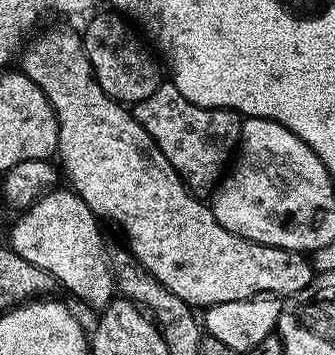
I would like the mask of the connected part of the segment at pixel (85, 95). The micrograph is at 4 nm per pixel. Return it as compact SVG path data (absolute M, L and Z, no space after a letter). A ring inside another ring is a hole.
M56 26L53 30L43 30L41 29L35 36L27 39L26 45L18 54L18 66L26 76L30 76L30 80L34 80L34 84L38 84L38 88L42 88L46 100L50 100L52 111L58 124L56 154L58 155L58 159L60 158L61 163L59 162L59 165L62 167L63 177L66 179L66 182L68 178L67 185L75 190L77 196L95 212L97 219L103 220L105 223L107 223L106 221L113 222L124 233L124 238L128 241L125 242L126 248L138 260L138 264L150 276L154 276L154 280L161 282L167 290L174 292L174 296L178 296L187 306L193 308L207 308L214 304L226 304L230 300L246 300L247 298L255 298L257 296L287 296L298 292L302 288L306 288L306 284L312 282L314 277L313 268L309 259L301 251L283 250L277 246L263 246L257 242L246 240L242 236L238 236L234 232L222 228L222 224L218 224L211 205L207 201L197 198L189 190L188 185L180 179L179 172L170 164L170 160L166 160L166 156L162 156L158 144L149 136L146 128L142 128L142 124L138 124L138 120L132 115L131 109L125 103L116 102L110 96L106 96L106 92L102 92L102 88L90 68L90 62L84 51L83 37L77 31L75 34L74 31L67 30L64 26Z

